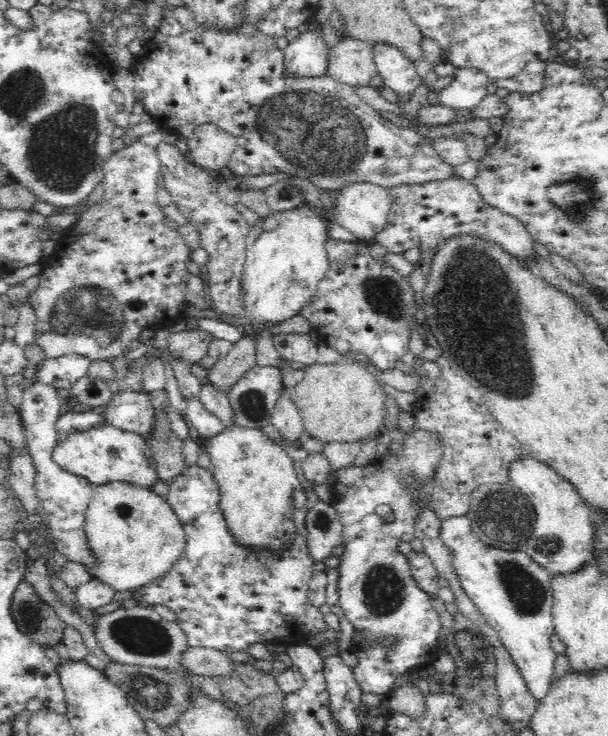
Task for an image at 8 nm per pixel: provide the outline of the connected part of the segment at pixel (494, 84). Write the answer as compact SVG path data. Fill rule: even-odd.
M532 61L517 75L510 78L491 80L491 89L506 88L510 92L535 93L543 87L543 76L547 61Z

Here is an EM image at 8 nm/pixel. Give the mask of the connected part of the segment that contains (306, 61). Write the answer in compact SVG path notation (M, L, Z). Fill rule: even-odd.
M308 30L284 48L286 70L295 78L326 76L329 50L320 31Z

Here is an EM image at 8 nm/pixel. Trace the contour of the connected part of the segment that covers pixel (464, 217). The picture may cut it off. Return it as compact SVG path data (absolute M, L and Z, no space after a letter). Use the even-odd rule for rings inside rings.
M456 176L446 181L399 185L389 190L391 209L387 216L387 225L377 232L373 240L374 243L384 246L388 253L404 254L418 246L422 254L434 254L446 240L453 239L458 234L465 234L498 245L506 255L518 259L526 268L535 270L535 243L525 224L486 204L472 182Z

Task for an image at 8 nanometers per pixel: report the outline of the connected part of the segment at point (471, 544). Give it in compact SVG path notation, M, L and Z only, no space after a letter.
M468 515L441 519L439 535L453 556L451 563L462 591L497 633L522 673L530 694L539 703L554 682L552 671L557 657L550 647L550 636L555 634L555 597L549 572L525 550L506 550L480 541L470 531Z

